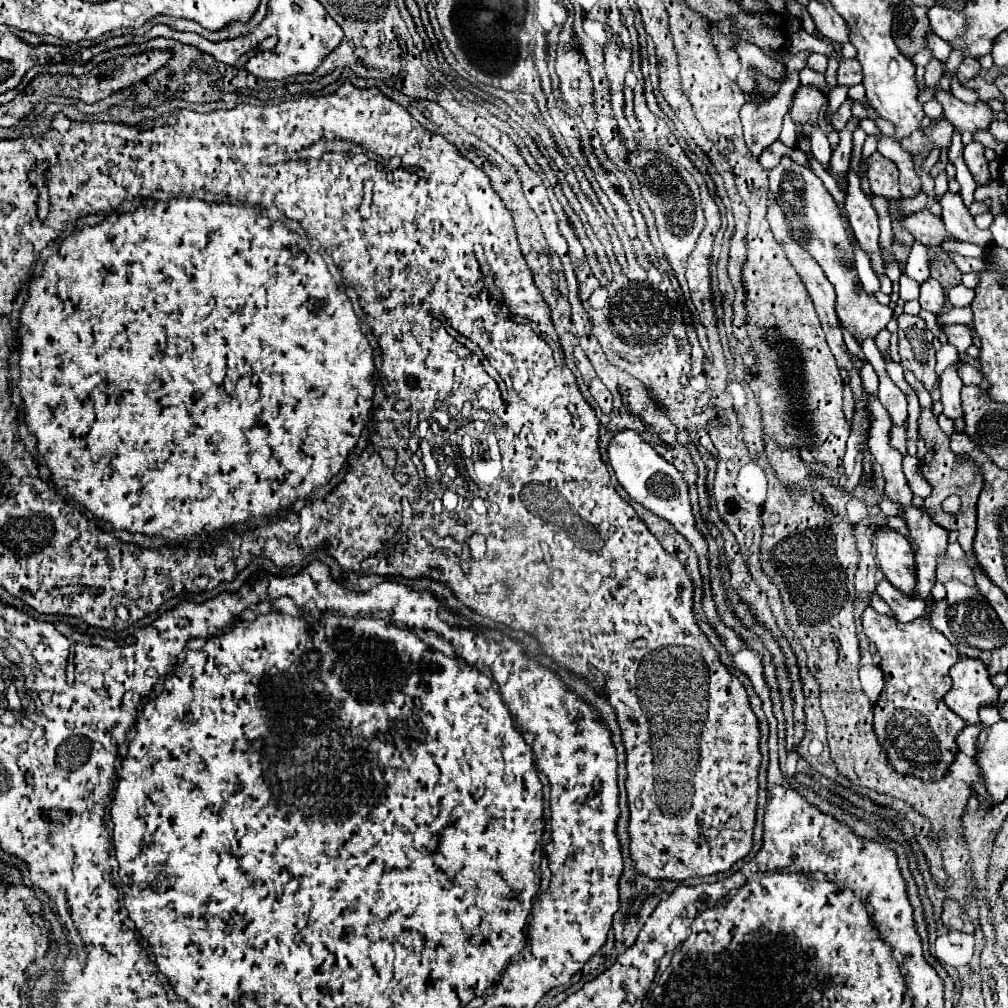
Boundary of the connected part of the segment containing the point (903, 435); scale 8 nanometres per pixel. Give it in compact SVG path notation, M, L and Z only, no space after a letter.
M907 422L903 426L891 426L891 432L889 432L889 438L891 438L891 446L895 450L899 450L903 456L907 454Z

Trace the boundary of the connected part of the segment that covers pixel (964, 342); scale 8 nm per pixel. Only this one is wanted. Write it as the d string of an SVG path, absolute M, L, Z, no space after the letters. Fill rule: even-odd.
M949 324L945 328L949 342L959 350L959 354L965 354L965 350L971 346L973 342L973 334L971 328L967 324Z

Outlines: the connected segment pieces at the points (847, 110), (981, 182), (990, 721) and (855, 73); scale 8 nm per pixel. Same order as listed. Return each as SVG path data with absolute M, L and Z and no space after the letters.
M853 98L845 100L840 108L831 116L831 122L835 130L841 130L845 126L845 122L849 122L849 118L851 118L851 104L853 102L855 102Z
M971 142L965 146L965 164L967 164L969 172L973 174L973 180L977 182L977 186L985 186L991 178L983 150L985 148L981 142Z
M985 706L985 708L979 710L979 718L981 718L983 726L993 726L995 722L1001 720L1001 714L999 714L999 710L995 706Z
M841 60L837 80L841 86L853 86L863 80L863 68L857 60Z

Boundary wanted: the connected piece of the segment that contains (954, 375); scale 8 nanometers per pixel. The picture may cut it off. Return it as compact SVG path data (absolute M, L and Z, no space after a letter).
M951 364L949 368L943 370L941 374L941 382L939 382L939 390L941 390L941 402L945 406L943 414L949 416L951 420L957 420L963 416L963 410L961 410L961 398L959 398L959 392L963 388L963 382L959 378L959 372L957 372L957 364Z

